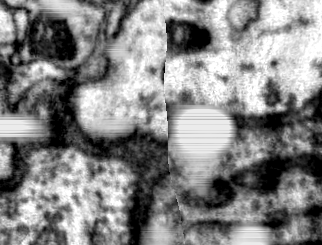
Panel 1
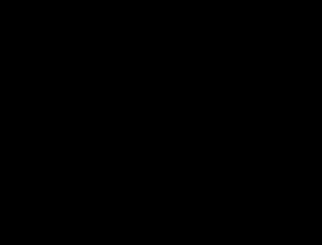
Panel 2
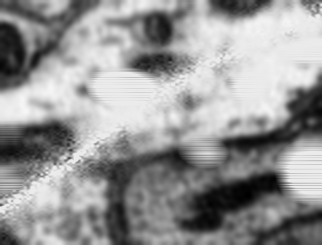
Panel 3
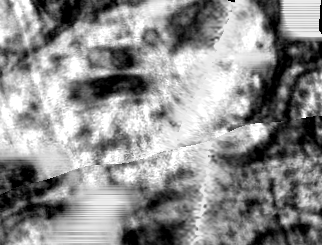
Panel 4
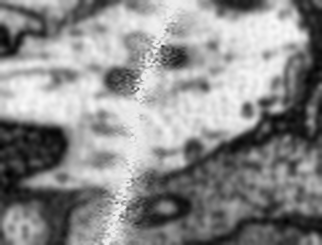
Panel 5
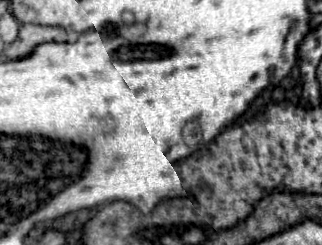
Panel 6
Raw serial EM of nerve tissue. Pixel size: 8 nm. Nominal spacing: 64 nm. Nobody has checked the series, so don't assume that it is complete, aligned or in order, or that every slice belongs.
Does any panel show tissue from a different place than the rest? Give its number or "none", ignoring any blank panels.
none

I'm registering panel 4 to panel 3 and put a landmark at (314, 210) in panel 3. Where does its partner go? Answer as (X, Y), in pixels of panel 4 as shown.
(291, 229)

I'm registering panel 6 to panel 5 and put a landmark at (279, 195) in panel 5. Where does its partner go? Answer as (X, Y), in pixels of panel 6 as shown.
(296, 174)

